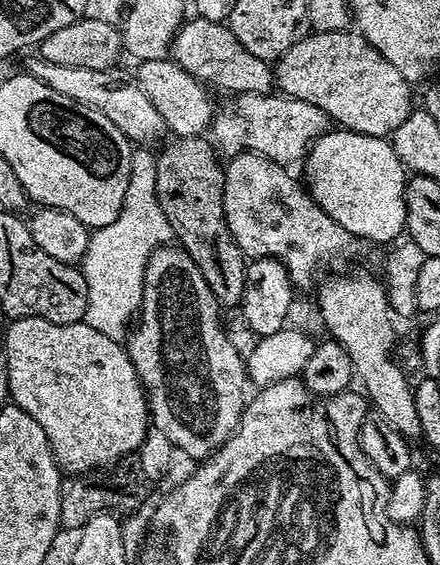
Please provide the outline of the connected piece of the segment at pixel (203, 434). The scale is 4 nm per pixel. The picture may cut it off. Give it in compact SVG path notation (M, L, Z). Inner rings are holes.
M167 244L151 252L144 272L142 309L124 345L146 392L153 429L168 436L181 453L183 450L188 457L197 460L209 458L233 436L248 401L243 351L238 351L233 340L226 335L218 313L219 304L208 288L208 280L204 280L204 272L196 268L196 260L192 260L186 250L177 244Z

